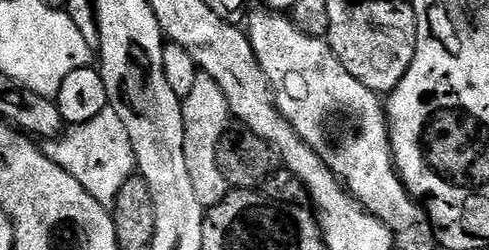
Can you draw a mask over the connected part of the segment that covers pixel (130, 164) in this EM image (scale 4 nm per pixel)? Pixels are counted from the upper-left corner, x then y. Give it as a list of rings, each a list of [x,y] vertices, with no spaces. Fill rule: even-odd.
[[[109,105],[96,113],[92,121],[71,126],[61,137],[49,140],[44,150],[53,163],[72,173],[72,177],[76,177],[76,181],[80,181],[80,185],[96,197],[96,201],[107,205],[113,204],[124,187],[124,181],[128,181],[136,171],[128,129],[124,129],[124,121],[116,117]]]

